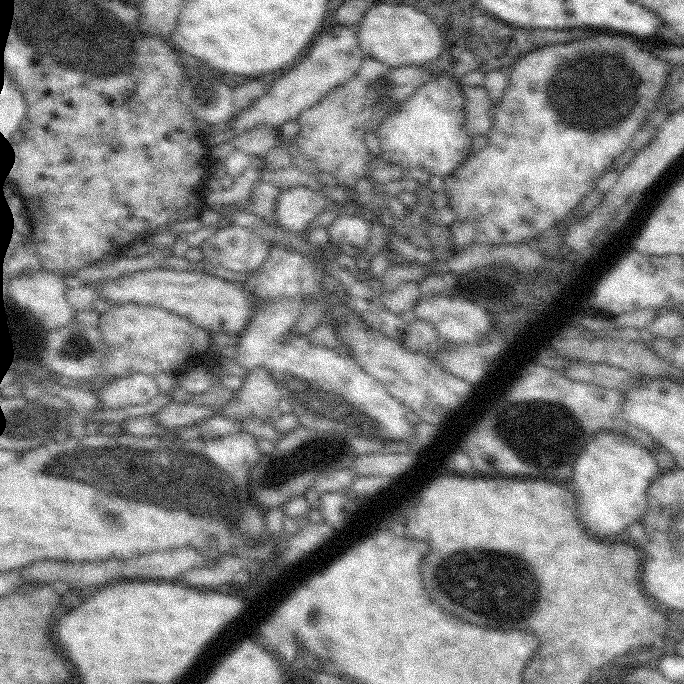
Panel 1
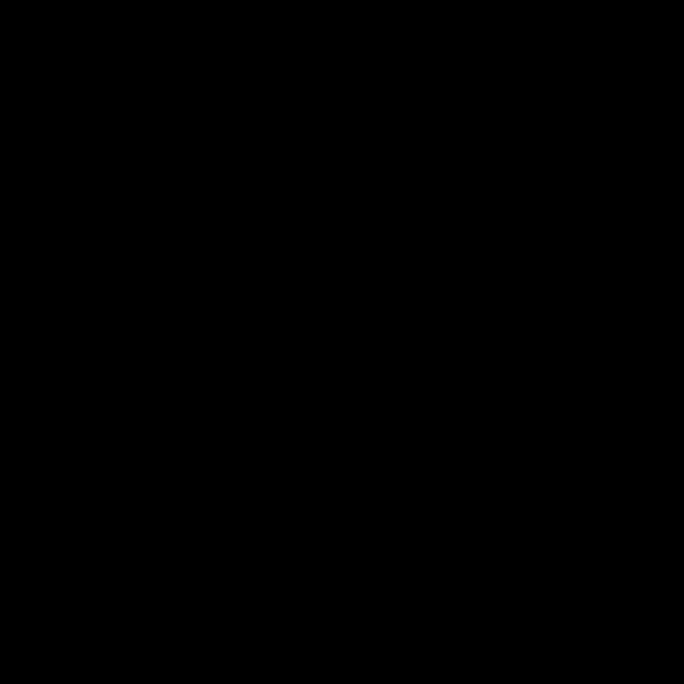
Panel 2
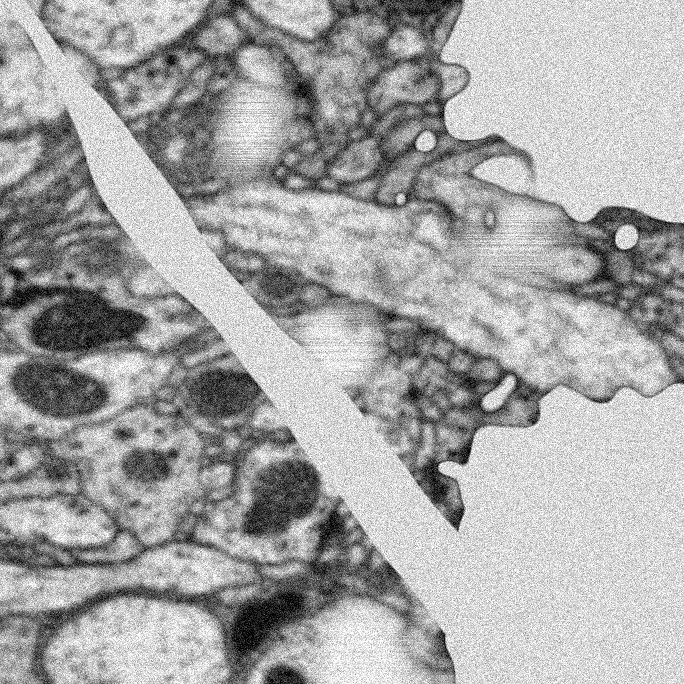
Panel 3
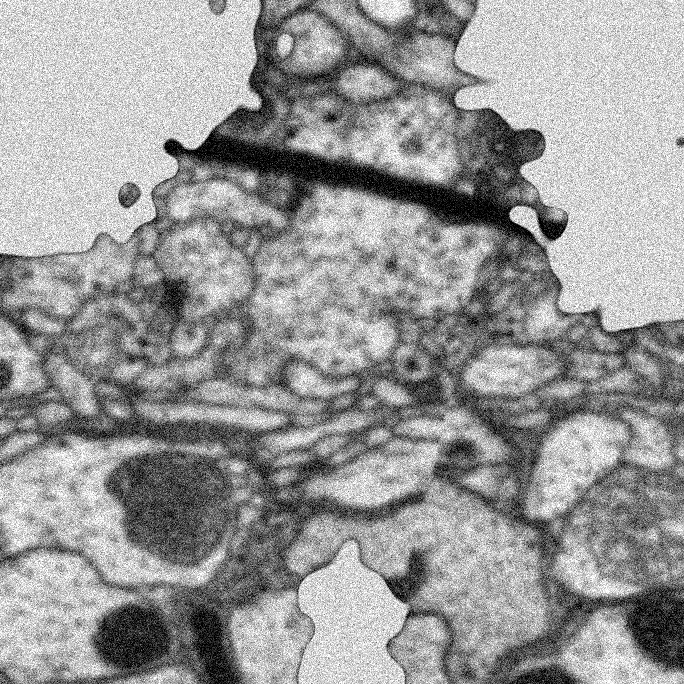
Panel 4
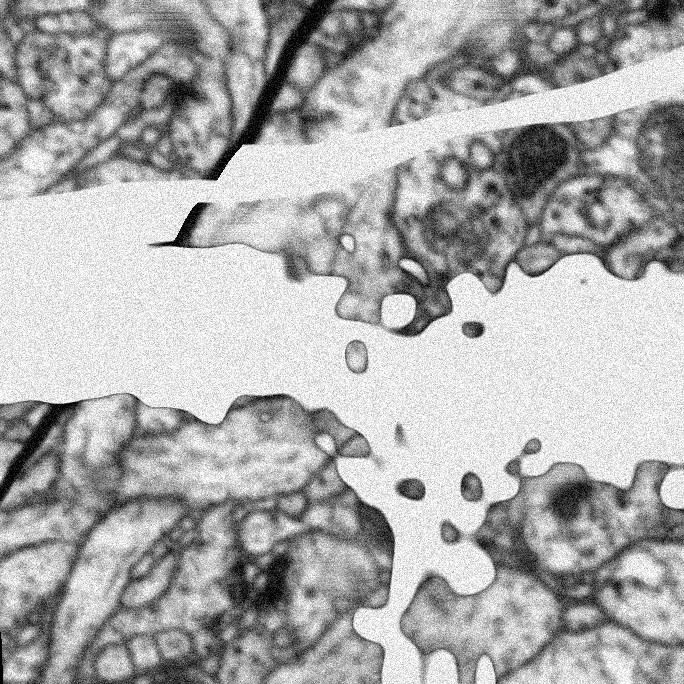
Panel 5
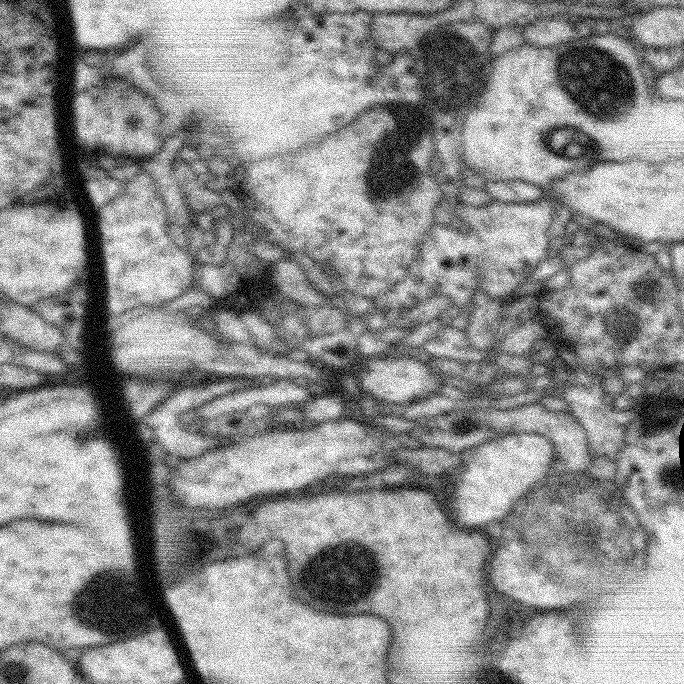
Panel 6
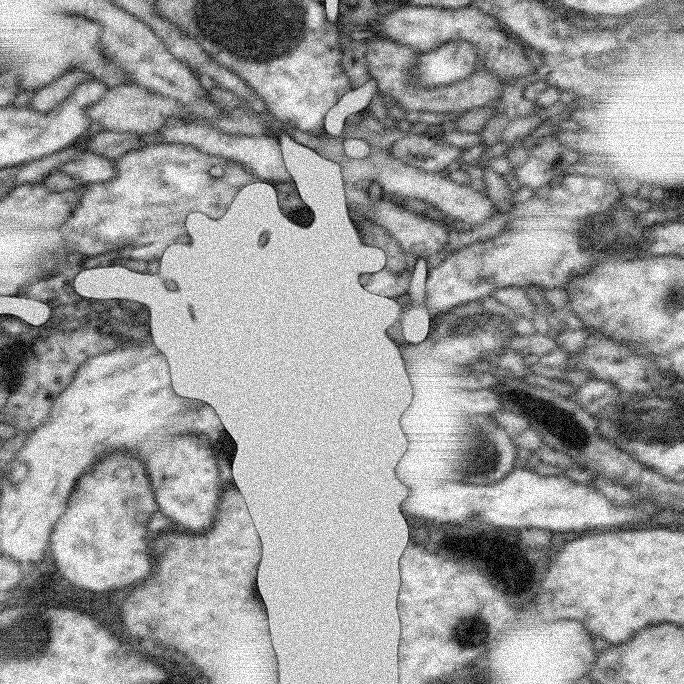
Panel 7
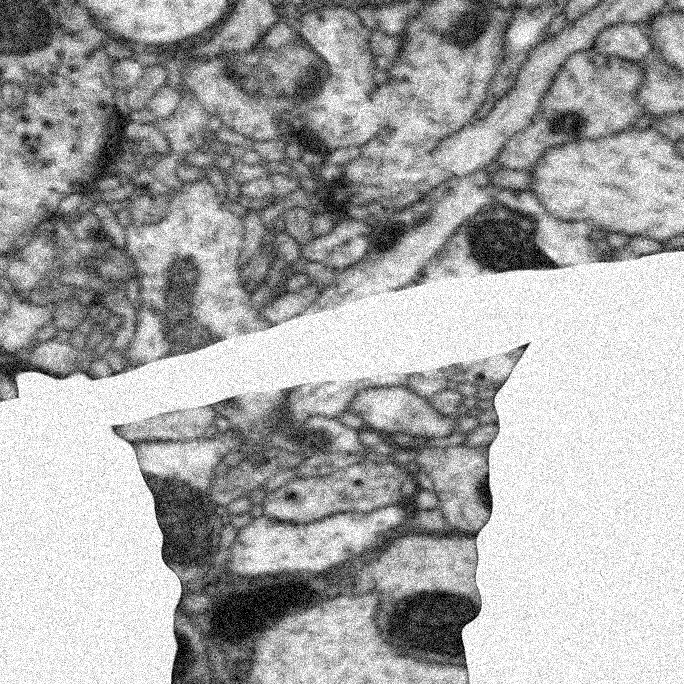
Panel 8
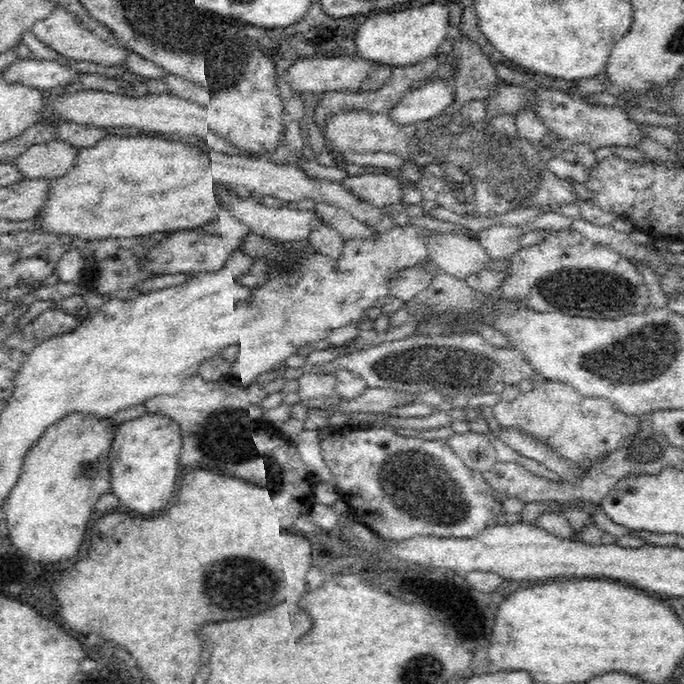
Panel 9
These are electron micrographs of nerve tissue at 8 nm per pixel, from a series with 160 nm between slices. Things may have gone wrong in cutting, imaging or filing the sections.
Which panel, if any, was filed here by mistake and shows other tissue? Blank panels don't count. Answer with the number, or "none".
5

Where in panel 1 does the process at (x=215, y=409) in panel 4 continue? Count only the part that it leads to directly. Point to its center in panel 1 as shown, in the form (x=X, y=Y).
(x=138, y=388)

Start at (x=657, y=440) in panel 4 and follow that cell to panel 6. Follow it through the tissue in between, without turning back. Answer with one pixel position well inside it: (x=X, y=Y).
(x=456, y=432)

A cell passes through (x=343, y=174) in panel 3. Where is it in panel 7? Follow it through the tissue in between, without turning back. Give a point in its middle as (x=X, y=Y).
(x=422, y=152)

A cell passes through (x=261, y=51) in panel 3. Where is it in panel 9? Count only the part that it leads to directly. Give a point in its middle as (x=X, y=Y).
(x=433, y=99)

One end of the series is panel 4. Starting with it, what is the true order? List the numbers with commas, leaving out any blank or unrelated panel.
4, 6, 8, 1, 7, 9, 3

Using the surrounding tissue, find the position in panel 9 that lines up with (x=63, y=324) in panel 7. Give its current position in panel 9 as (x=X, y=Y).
(x=24, y=307)

